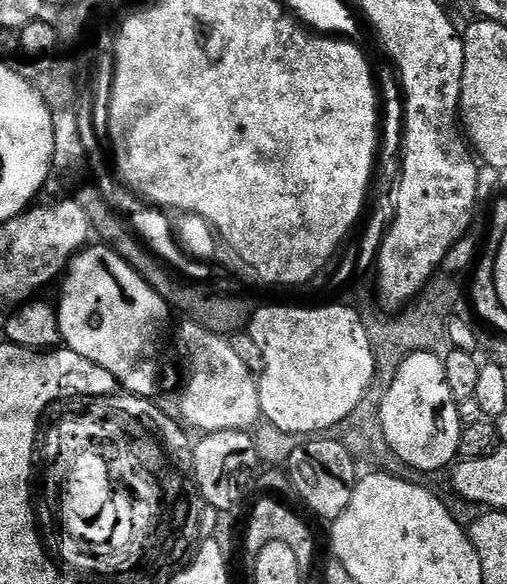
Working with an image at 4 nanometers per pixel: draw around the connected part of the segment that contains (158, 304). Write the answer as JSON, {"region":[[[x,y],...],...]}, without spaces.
{"region":[[[107,247],[92,248],[72,258],[63,278],[64,294],[58,304],[63,344],[82,359],[110,371],[129,394],[155,398],[156,380],[160,377],[156,356],[169,306],[116,252]]]}

